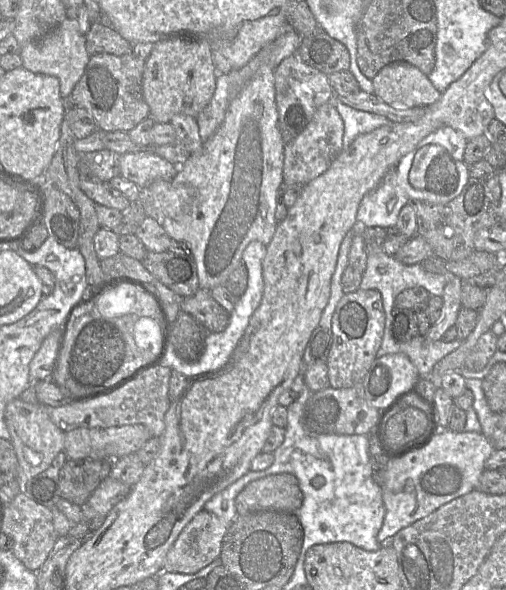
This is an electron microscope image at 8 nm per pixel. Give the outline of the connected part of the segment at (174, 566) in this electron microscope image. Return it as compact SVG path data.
M205 509L199 511L170 547L164 559L163 571L192 574L217 559L221 554L222 540L230 523L223 522L218 516Z

